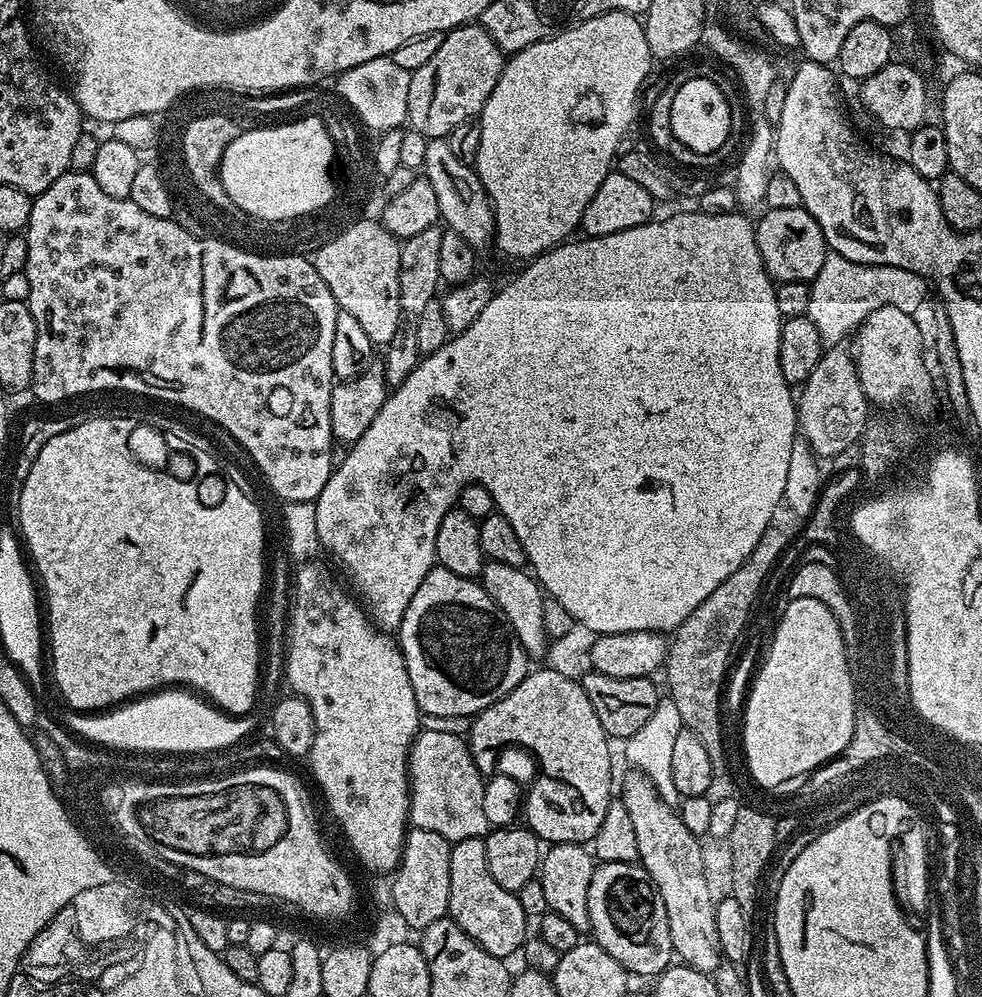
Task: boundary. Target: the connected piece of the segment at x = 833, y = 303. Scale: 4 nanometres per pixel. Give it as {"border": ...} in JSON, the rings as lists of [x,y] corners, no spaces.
{"border":[[[829,254],[822,262],[822,270],[810,282],[810,306],[807,315],[814,322],[825,349],[837,347],[843,336],[851,337],[864,317],[882,306],[895,306],[903,312],[919,312],[925,307],[930,285],[914,270],[902,270],[885,264],[859,264],[845,256]]]}

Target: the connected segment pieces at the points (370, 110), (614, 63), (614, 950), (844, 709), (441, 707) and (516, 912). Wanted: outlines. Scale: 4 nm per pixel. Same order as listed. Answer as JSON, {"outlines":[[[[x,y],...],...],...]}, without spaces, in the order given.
{"outlines":[[[[379,56],[339,73],[335,83],[341,98],[356,111],[357,118],[366,127],[373,128],[376,134],[383,134],[392,128],[400,128],[407,121],[411,77],[412,73],[402,70],[391,56]]],[[[607,12],[589,20],[583,20],[580,24],[573,24],[571,28],[557,32],[556,35],[542,42],[534,42],[522,51],[507,57],[502,74],[498,78],[498,86],[494,86],[490,98],[486,98],[486,106],[480,111],[478,117],[482,138],[478,142],[478,154],[474,161],[474,169],[481,180],[495,216],[495,250],[497,249],[504,256],[509,256],[512,260],[527,262],[547,252],[549,248],[565,243],[573,235],[571,232],[580,228],[580,219],[586,206],[590,206],[590,198],[598,194],[598,186],[602,186],[608,173],[613,171],[614,161],[618,156],[615,150],[618,140],[622,134],[633,127],[636,99],[640,96],[640,87],[643,86],[652,64],[654,65],[654,57],[646,42],[644,25],[631,12]]],[[[597,863],[590,878],[588,913],[592,927],[591,939],[633,977],[655,978],[673,963],[674,953],[670,942],[670,922],[666,922],[666,906],[650,874],[646,874],[640,863]]],[[[814,598],[788,600],[785,605],[780,625],[768,648],[768,657],[763,657],[751,681],[742,711],[744,756],[748,759],[748,772],[764,788],[776,788],[795,776],[807,777],[844,753],[851,742],[855,726],[857,689],[848,668],[842,634],[834,614],[830,614],[822,602],[814,602]]],[[[439,566],[429,570],[414,598],[410,598],[410,606],[406,606],[398,629],[398,643],[410,674],[410,686],[414,686],[414,698],[425,717],[475,717],[477,712],[486,710],[510,694],[510,690],[514,690],[514,686],[518,686],[530,671],[530,658],[522,650],[510,622],[506,622],[490,594],[486,594],[475,579],[467,580],[458,574],[450,574],[450,570]]],[[[479,836],[457,840],[452,844],[448,916],[490,954],[509,958],[524,947],[529,917],[524,915],[515,892],[502,890],[502,886],[494,882],[490,866],[486,866],[486,846]]]]}

